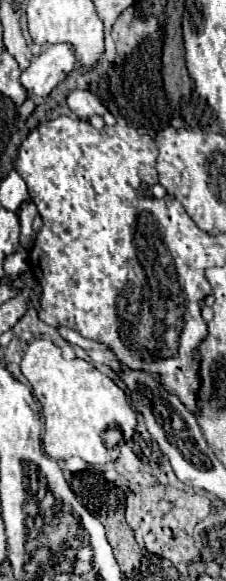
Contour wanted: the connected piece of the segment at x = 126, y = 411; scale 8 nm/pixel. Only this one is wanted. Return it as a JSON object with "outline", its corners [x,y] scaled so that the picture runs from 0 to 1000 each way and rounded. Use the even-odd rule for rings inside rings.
{"outline":[[[226,585],[128,589],[93,620],[93,640],[146,664],[199,719],[190,775],[235,792],[358,785],[385,799],[473,799],[518,792],[544,761],[588,754],[606,723],[553,675],[412,627],[323,616],[288,620],[270,599]]]}

